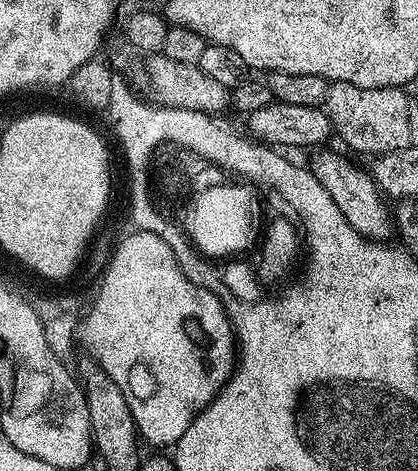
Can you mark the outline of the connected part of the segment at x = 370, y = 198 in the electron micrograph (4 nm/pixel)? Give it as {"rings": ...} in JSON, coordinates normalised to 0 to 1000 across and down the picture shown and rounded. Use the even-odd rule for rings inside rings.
{"rings":[[[763,318],[746,329],[756,331],[739,342],[739,355],[758,386],[778,395],[787,420],[797,420],[806,446],[825,454],[825,471],[835,471],[835,480],[844,480],[844,488],[854,488],[854,497],[864,497],[878,510],[933,512],[933,501],[940,501],[940,450],[935,442],[926,444],[928,427],[897,397],[885,367],[871,359],[866,365],[844,342],[828,340],[811,323],[773,321],[782,318]]]}

